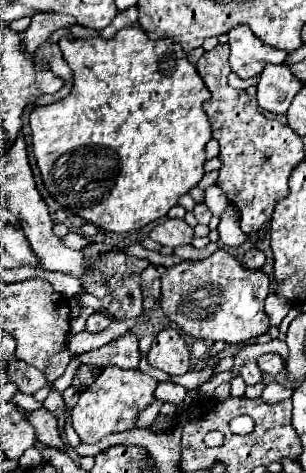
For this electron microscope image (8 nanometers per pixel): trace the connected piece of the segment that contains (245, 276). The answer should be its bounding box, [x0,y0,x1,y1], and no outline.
[160,248,270,344]

